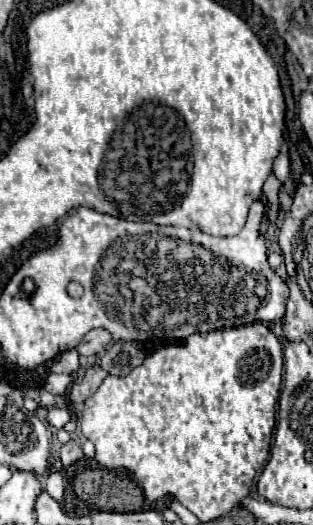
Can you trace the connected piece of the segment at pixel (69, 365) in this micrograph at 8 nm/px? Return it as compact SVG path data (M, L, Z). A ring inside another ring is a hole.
M70 349L66 351L60 361L54 361L52 363L52 373L76 373L78 371L78 351L76 349Z

